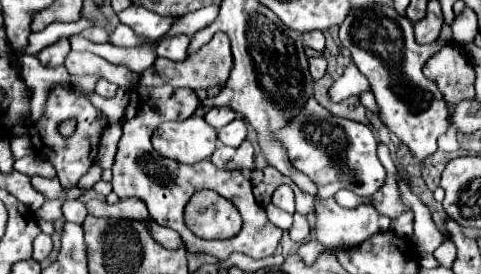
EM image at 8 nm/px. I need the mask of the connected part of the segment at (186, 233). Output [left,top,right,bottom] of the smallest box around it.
[113,86,281,258]

